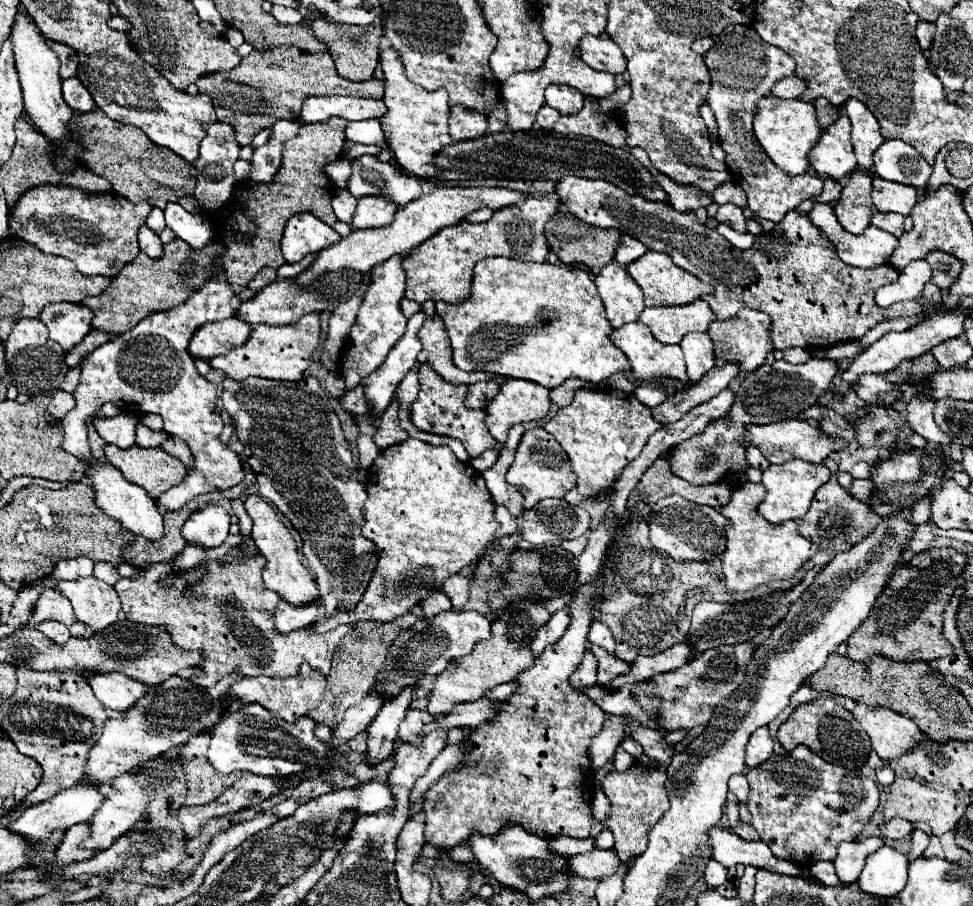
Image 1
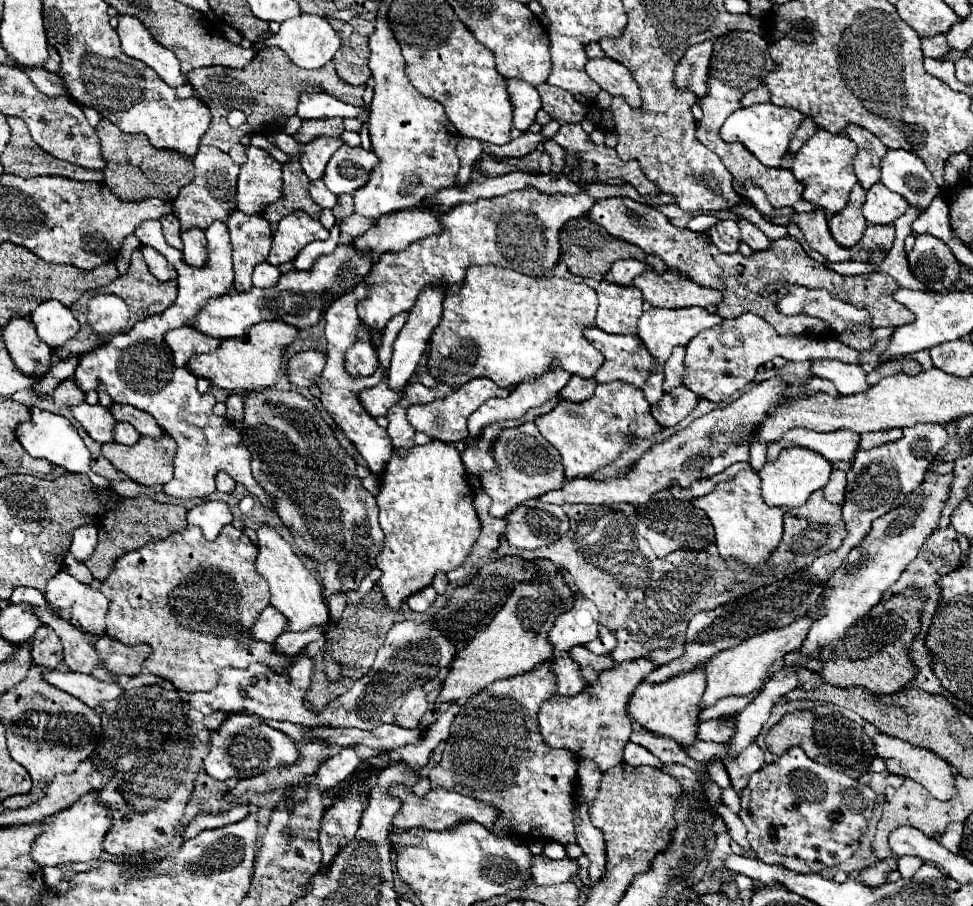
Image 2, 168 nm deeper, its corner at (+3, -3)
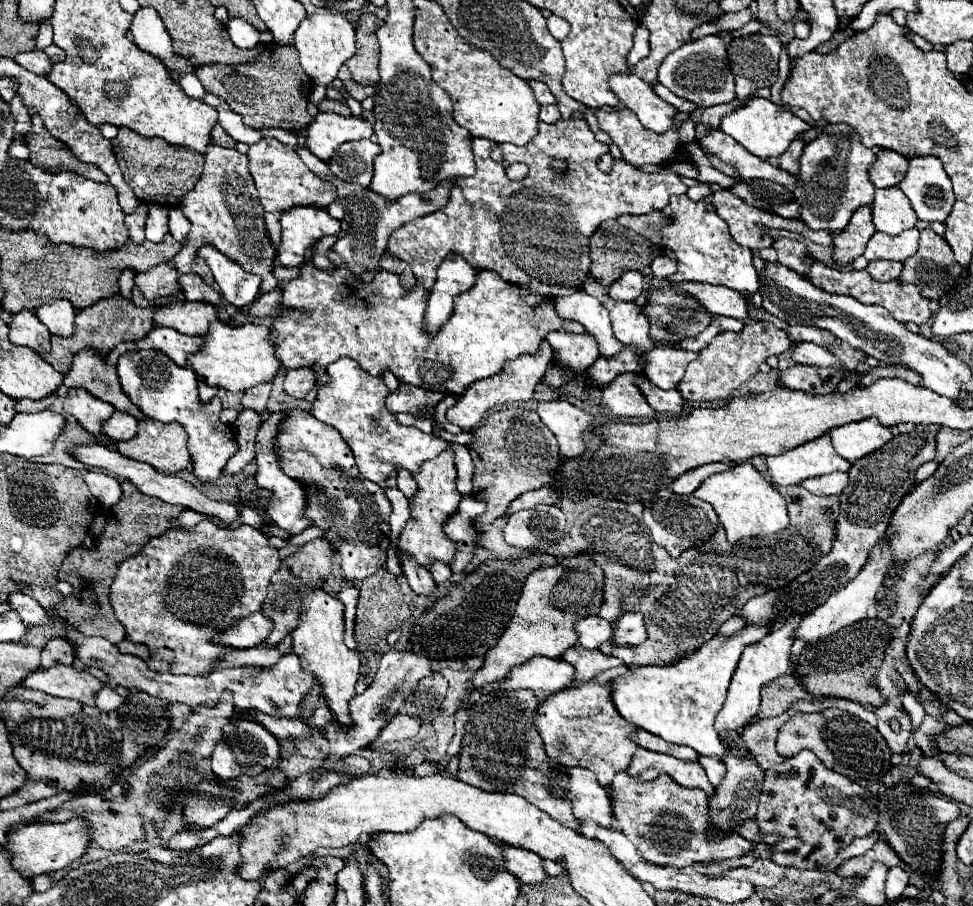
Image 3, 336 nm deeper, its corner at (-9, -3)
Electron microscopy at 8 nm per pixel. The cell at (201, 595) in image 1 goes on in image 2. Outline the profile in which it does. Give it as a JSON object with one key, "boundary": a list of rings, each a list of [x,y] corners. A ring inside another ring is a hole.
{"boundary":[[[225,525],[215,541],[205,541],[199,527],[187,527],[181,533],[147,543],[137,551],[129,551],[117,559],[113,571],[101,583],[101,593],[109,599],[105,633],[125,645],[147,643],[153,651],[145,659],[145,667],[187,693],[211,691],[217,685],[219,671],[225,667],[245,669],[251,663],[261,663],[273,671],[283,671],[291,657],[273,651],[269,643],[249,639],[249,627],[269,605],[269,587],[265,579],[257,575],[255,559],[257,547],[233,525]]]}

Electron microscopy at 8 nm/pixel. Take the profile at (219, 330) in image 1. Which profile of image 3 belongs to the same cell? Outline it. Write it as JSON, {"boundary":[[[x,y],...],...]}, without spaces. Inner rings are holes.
{"boundary":[[[155,327],[145,339],[137,341],[137,349],[159,349],[167,353],[177,365],[187,365],[189,355],[199,351],[203,337],[183,335],[169,327]]]}

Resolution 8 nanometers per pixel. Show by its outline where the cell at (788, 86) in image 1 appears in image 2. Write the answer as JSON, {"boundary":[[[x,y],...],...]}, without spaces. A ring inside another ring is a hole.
{"boundary":[[[759,85],[759,87],[755,87],[743,95],[741,107],[749,107],[753,103],[767,103],[767,101],[769,101],[769,91],[765,85]]]}

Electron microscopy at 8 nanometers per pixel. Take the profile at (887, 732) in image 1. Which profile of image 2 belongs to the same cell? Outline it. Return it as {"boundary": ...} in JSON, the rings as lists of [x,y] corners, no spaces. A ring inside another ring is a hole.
{"boundary":[[[883,733],[877,735],[873,741],[875,741],[877,755],[887,763],[887,769],[889,769],[893,775],[901,775],[901,777],[907,777],[907,779],[913,779],[913,781],[921,783],[921,785],[923,785],[935,799],[939,799],[939,801],[947,801],[947,799],[953,799],[953,797],[957,795],[953,767],[951,767],[947,761],[943,761],[941,757],[937,757],[935,753],[931,753],[929,749],[913,747],[913,745],[907,743],[907,741],[901,741],[901,739],[883,735]]]}

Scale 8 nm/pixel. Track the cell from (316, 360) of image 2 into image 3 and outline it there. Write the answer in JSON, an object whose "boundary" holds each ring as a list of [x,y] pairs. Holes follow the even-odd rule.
{"boundary":[[[295,367],[295,369],[289,369],[287,371],[287,377],[285,377],[285,391],[293,397],[299,397],[303,399],[313,387],[315,387],[315,371],[313,367]]]}

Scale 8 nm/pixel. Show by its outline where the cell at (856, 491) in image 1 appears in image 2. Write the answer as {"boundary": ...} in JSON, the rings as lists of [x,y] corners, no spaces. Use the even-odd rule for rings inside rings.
{"boundary":[[[833,471],[829,477],[829,483],[823,487],[823,497],[829,503],[841,505],[841,499],[845,499],[845,485],[847,485],[845,471]]]}

